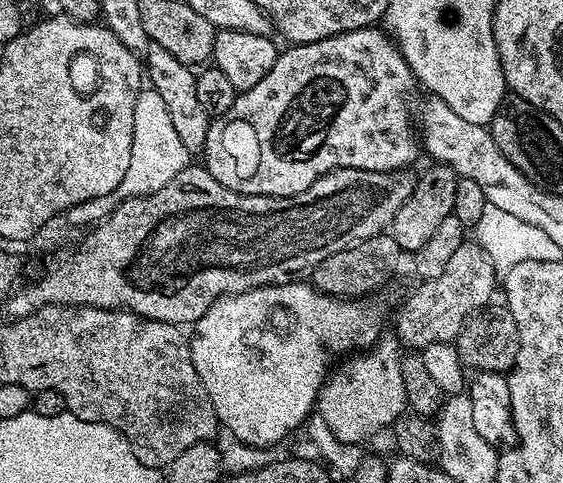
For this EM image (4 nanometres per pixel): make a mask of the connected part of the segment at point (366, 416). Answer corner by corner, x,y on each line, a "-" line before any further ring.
382,338
372,349
346,358
342,362
346,363
326,378
317,395
316,414
327,421
327,429
331,429
339,441
364,444
364,439
379,434
384,427
385,430
392,428
396,420
406,414
401,355
398,344
389,339

